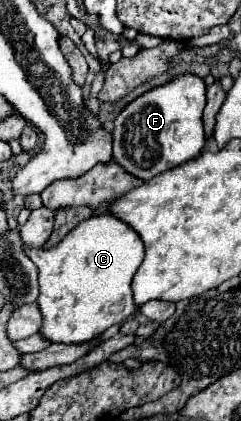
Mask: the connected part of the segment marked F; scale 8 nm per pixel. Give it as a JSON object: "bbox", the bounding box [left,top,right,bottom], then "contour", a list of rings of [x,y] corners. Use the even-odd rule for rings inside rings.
{"bbox":[113,74,205,180],"contour":[[[185,74],[175,78],[173,82],[159,86],[155,90],[145,92],[137,100],[133,100],[117,118],[115,118],[115,130],[113,130],[113,160],[123,166],[129,174],[151,180],[153,176],[175,168],[183,162],[189,162],[197,158],[205,146],[205,130],[203,130],[203,108],[205,108],[205,84],[201,78],[193,74]]]}

